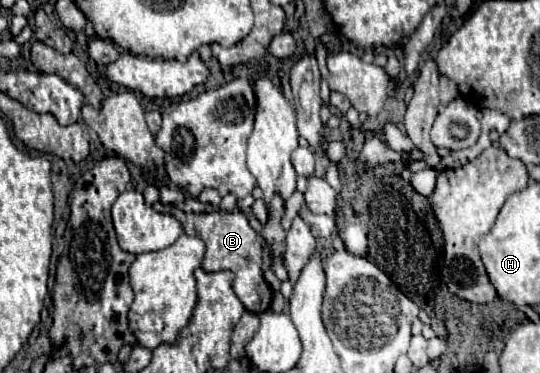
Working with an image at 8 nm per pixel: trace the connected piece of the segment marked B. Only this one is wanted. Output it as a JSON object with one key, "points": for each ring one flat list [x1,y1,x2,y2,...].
{"points":[[173,205,173,216,182,223,184,232,190,236,198,236,206,242,206,256,202,268,206,272,220,272,230,270,238,278,234,280,234,292,246,310,260,314,266,312,272,304,272,290,264,278,262,270,262,242,260,234,252,230,248,218,240,212,210,212,210,214,185,213]]}

